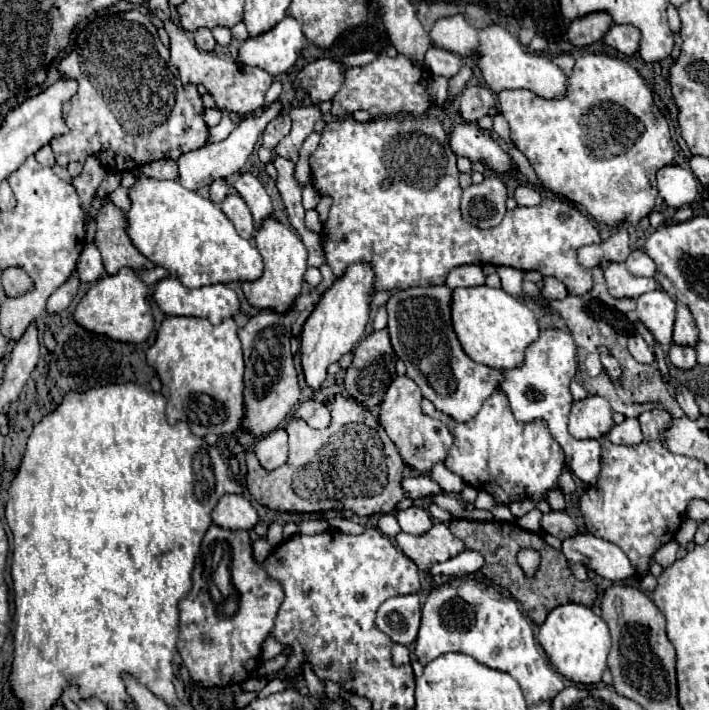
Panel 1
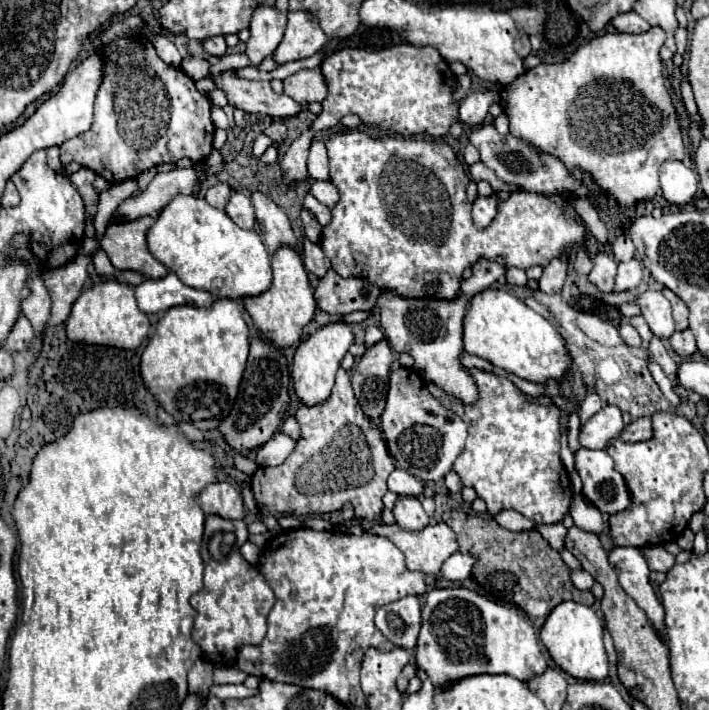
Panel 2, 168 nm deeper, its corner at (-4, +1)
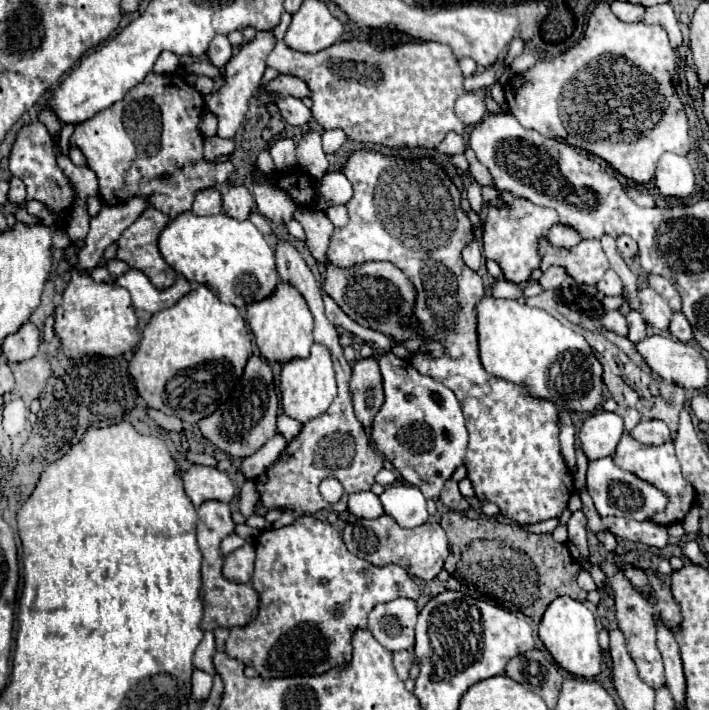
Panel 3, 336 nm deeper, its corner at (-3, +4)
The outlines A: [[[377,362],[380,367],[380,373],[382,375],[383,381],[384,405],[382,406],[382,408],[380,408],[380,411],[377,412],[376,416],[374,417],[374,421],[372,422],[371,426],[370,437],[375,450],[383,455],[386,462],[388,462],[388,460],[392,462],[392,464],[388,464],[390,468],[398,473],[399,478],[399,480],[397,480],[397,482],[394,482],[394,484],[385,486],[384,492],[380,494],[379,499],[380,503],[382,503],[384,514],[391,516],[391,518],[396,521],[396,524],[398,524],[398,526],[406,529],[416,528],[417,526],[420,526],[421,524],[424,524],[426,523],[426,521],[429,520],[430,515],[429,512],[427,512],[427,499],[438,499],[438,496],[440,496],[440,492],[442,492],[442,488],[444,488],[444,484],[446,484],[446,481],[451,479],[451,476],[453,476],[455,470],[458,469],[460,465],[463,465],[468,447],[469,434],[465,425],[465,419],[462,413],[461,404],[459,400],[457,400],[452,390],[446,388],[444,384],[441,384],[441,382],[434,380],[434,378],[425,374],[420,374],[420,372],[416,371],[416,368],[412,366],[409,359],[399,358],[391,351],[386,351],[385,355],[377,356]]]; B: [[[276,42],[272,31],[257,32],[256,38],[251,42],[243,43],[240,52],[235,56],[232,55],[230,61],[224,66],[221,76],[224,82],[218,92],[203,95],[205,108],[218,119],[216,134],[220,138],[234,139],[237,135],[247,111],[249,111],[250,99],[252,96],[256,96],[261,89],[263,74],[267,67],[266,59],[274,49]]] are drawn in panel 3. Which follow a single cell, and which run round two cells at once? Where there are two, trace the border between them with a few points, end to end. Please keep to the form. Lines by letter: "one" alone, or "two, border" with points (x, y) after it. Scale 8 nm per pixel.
A: two, border (399, 480), (415, 485), (426, 499)
B: one

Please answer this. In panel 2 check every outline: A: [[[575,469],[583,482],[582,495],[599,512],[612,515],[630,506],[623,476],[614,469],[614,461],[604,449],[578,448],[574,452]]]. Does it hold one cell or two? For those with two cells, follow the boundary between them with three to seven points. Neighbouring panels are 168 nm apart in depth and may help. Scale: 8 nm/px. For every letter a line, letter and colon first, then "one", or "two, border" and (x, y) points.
A: one

